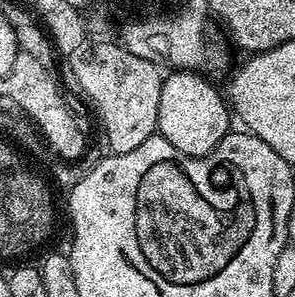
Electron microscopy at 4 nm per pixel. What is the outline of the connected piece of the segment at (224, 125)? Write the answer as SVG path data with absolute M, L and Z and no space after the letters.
M175 69L162 79L157 133L184 156L203 158L226 134L231 133L232 110L227 99L201 73Z

